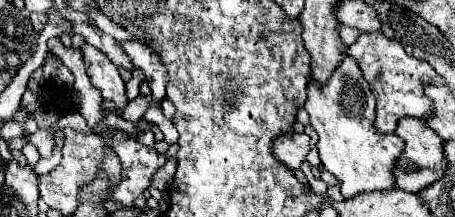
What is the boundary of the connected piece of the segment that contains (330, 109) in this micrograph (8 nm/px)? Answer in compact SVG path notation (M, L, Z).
M342 55L342 63L332 71L326 83L318 83L308 77L308 99L304 109L310 115L310 125L318 133L318 153L324 169L328 169L340 181L344 199L354 197L362 191L380 191L394 187L392 167L396 157L402 153L404 143L396 135L384 135L374 127L376 99L362 77L358 61L350 55Z

